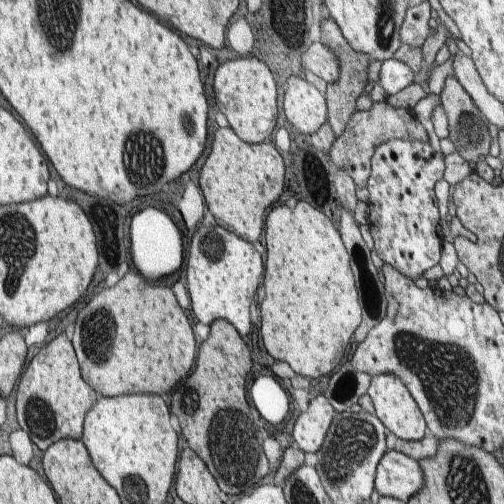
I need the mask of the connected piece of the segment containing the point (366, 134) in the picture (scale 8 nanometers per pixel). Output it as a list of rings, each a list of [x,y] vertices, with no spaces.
[[[374,101],[374,106],[367,111],[358,111],[350,117],[344,132],[336,137],[330,148],[330,162],[339,169],[345,170],[356,184],[356,190],[366,188],[371,173],[371,158],[380,144],[389,140],[415,140],[432,143],[426,128],[414,116],[411,109],[393,107],[385,101]]]

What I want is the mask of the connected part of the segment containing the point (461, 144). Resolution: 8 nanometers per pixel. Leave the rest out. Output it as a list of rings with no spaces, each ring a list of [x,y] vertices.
[[[448,76],[444,82],[443,90],[440,94],[442,107],[448,118],[449,139],[454,144],[456,152],[466,160],[466,162],[477,162],[485,160],[489,152],[491,136],[488,132],[488,126],[484,122],[484,116],[478,110],[472,97],[464,90],[460,81],[455,76]]]

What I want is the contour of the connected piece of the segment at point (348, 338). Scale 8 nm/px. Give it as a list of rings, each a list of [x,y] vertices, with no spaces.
[[[297,202],[294,208],[276,206],[268,213],[266,246],[267,272],[260,301],[259,334],[262,334],[268,354],[276,361],[288,362],[298,374],[298,380],[320,378],[330,374],[349,350],[354,332],[362,320],[362,306],[350,266],[351,258],[342,242],[339,230],[322,211],[307,202]]]

